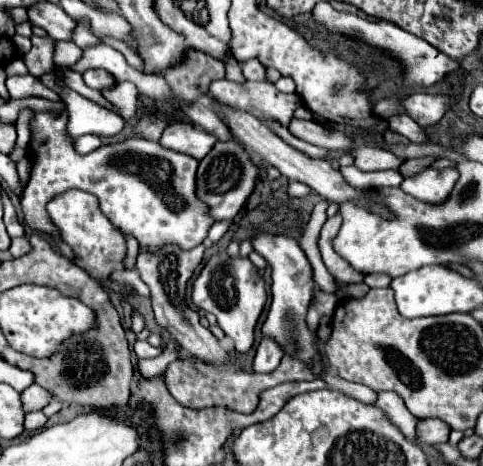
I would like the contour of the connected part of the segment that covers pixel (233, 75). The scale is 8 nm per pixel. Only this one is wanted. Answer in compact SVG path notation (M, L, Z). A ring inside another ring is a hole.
M229 60L225 64L225 70L227 70L227 78L229 80L237 80L237 82L245 82L243 74L241 74L241 64L237 60Z

